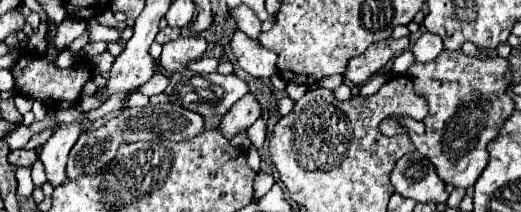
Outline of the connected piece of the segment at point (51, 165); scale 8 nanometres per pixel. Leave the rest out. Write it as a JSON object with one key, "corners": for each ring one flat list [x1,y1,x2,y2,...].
{"corners":[[77,119,73,123,59,123,59,127,55,129,55,133,49,137,49,141,43,145,41,151,41,161,45,165,45,173,47,173,47,181,57,187,65,181,65,163,67,163,67,155,71,151,71,147,75,145,75,141,79,139,79,135,83,133,83,123,87,119]]}

